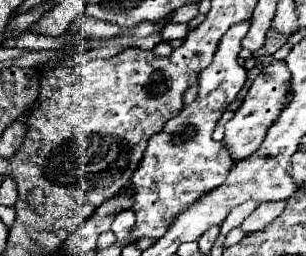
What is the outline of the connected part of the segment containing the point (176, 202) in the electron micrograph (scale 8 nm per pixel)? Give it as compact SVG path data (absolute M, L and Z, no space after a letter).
M251 19L243 21L243 23L235 23L221 39L217 55L213 57L213 63L199 75L199 95L195 99L195 103L185 105L181 115L173 117L161 133L157 133L153 137L153 141L149 141L149 147L143 155L143 161L139 163L137 171L133 173L131 183L135 185L133 189L133 211L137 215L137 223L133 229L133 237L161 237L165 235L165 231L169 229L169 225L173 223L173 219L185 211L189 205L193 205L195 201L199 201L203 195L207 195L209 191L217 189L219 185L223 185L229 169L233 167L233 161L229 159L229 153L225 153L223 143L211 139L211 133L219 121L219 117L225 113L227 105L237 97L237 93L241 91L241 87L247 81L247 71L237 63L239 51L241 51L241 41L245 37L245 33L251 27Z

